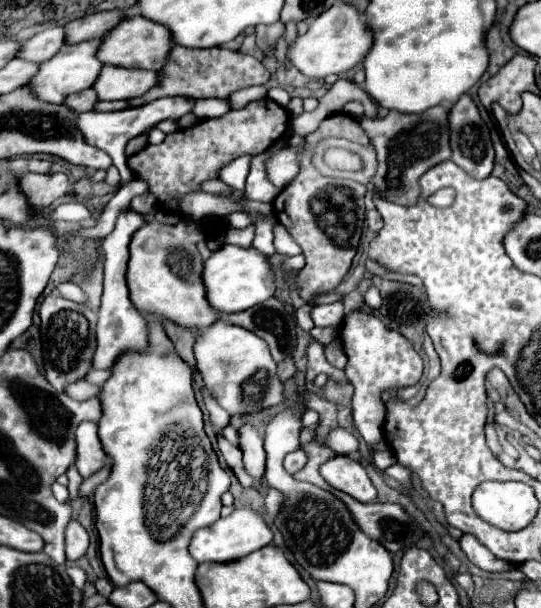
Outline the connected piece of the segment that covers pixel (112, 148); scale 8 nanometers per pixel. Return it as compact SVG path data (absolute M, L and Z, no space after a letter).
M177 96L177 98L159 98L159 100L149 102L149 104L145 104L145 106L139 106L139 108L125 108L125 110L121 110L121 112L107 112L107 114L101 114L101 112L85 112L85 114L79 114L79 118L77 118L77 128L81 128L81 134L85 136L85 142L89 142L89 144L93 144L93 146L97 146L97 148L101 148L101 150L105 150L105 152L111 156L113 164L115 164L117 170L119 170L121 184L123 185L127 184L127 182L131 182L131 180L135 178L133 172L131 172L129 166L127 166L127 156L125 156L125 146L127 146L127 142L129 142L131 138L143 134L145 130L153 128L153 126L155 126L157 122L161 122L161 120L169 120L169 118L175 120L175 118L179 118L179 116L183 116L183 114L189 114L191 108L193 108L193 102L195 102L195 100Z

